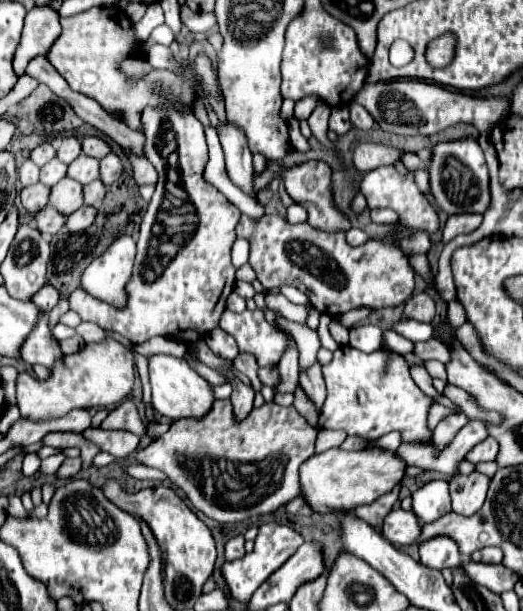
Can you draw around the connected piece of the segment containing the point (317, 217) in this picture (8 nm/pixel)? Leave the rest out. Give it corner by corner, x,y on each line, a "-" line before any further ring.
270,161
264,171
259,176
255,175
255,179
253,179
255,193
258,194
261,190
267,188
269,183
278,175
281,175
281,179
285,183
287,195
295,203
299,203
299,205
303,205
307,209
311,227
327,231
327,233
339,233
339,231
347,233
351,229
349,219
343,213
339,213
339,209
335,209
335,205
333,205
333,199
331,199
331,169
329,169
327,163
323,163
323,161
307,161
307,163
283,169
278,163

